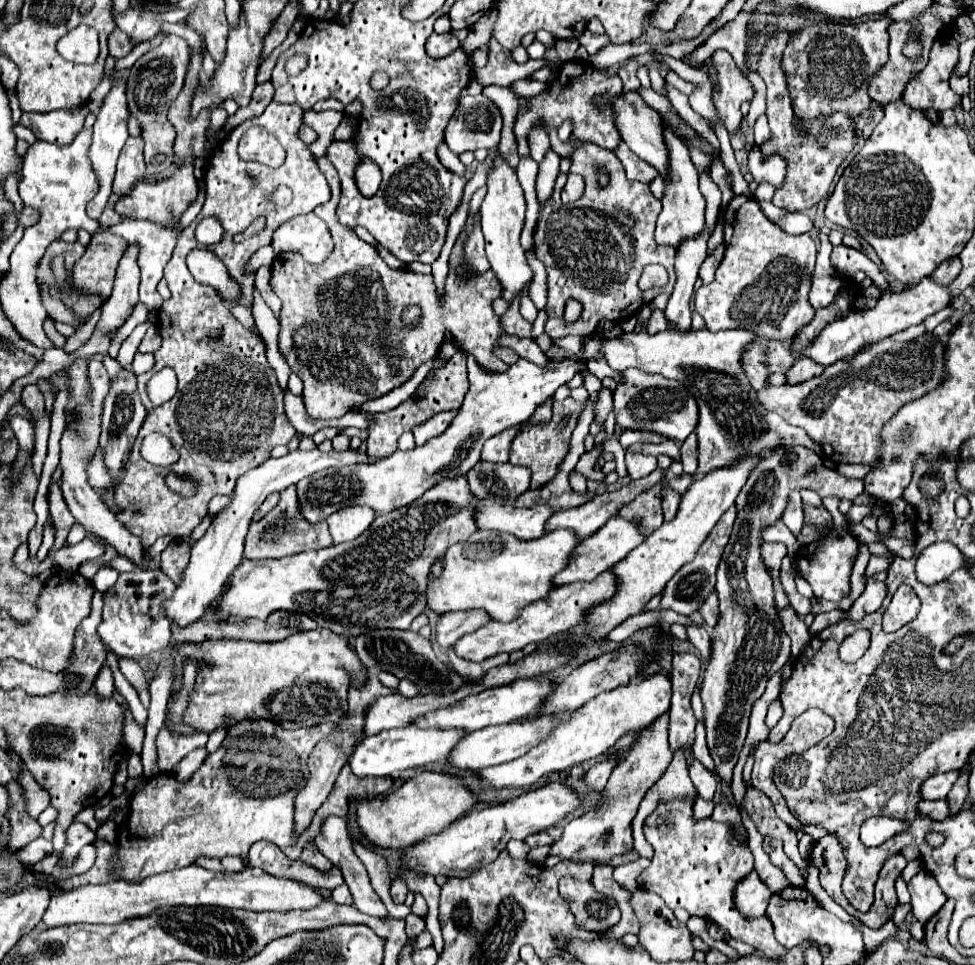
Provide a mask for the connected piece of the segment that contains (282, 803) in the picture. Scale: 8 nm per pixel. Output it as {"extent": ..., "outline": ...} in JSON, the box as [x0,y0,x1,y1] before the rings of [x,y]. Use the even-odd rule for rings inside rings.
{"extent":[63,720,394,891],"outline":[[[242,720],[234,724],[234,728],[228,730],[222,746],[208,754],[204,764],[186,784],[178,784],[170,772],[162,772],[146,780],[144,790],[130,798],[128,818],[118,830],[118,840],[110,843],[96,840],[96,864],[85,874],[65,880],[63,890],[70,891],[81,885],[102,884],[110,880],[140,882],[160,872],[190,866],[200,854],[212,858],[240,856],[244,864],[248,864],[248,850],[258,840],[274,842],[288,858],[298,860],[302,848],[320,834],[322,822],[326,818],[346,818],[350,802],[380,796],[394,786],[392,778],[358,778],[352,774],[350,764],[346,762],[326,804],[318,808],[312,824],[300,836],[296,836],[294,794],[302,790],[302,782],[306,782],[310,776],[290,770],[288,766],[272,766],[276,764],[276,758],[272,758],[272,754],[276,756],[276,732],[272,732],[272,726],[276,724],[270,720]],[[114,854],[118,856],[116,870],[110,872],[109,862]]]}

